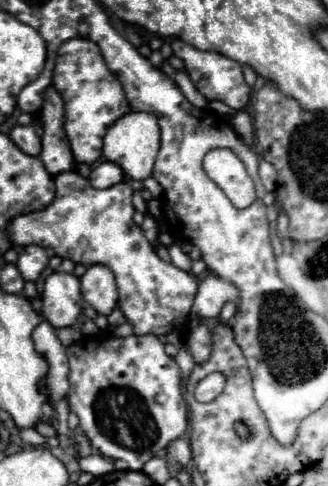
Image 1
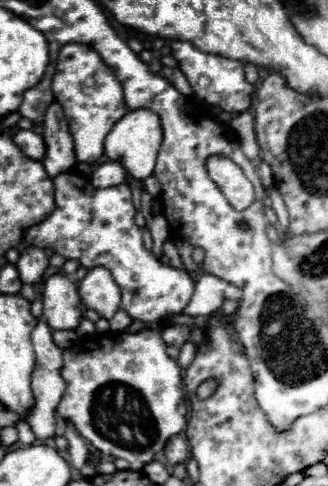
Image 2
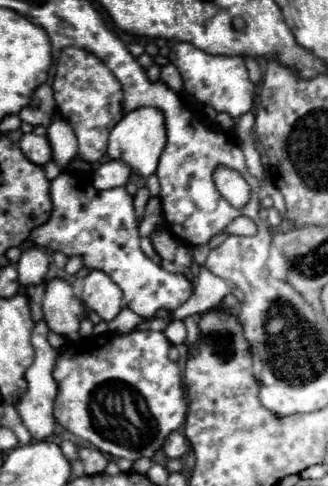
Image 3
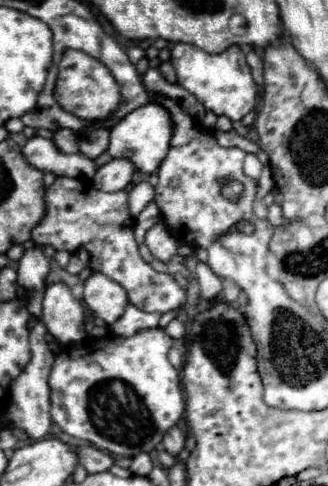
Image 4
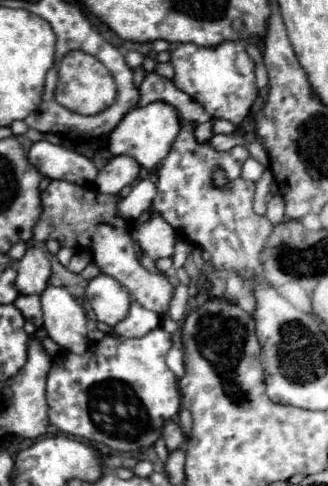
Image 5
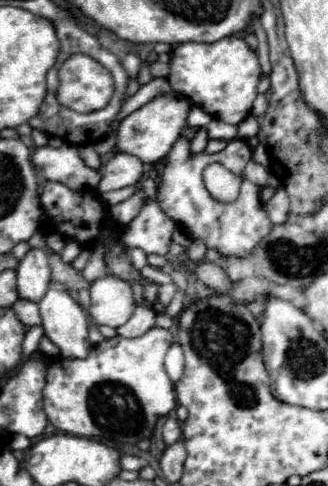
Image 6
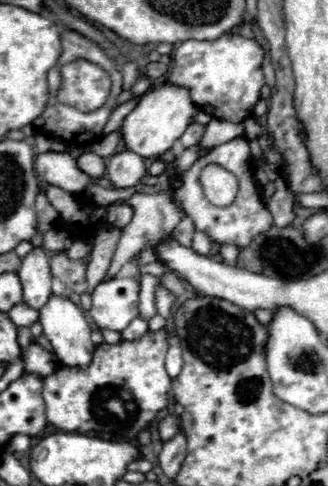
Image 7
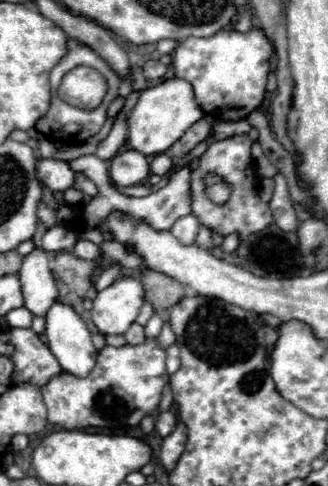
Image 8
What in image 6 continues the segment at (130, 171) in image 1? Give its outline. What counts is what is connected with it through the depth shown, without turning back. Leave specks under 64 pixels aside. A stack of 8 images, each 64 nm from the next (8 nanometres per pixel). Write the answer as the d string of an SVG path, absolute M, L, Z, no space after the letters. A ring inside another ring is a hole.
M178 92L152 98L150 102L146 102L142 108L138 108L136 112L132 112L120 122L120 128L116 130L116 138L118 138L116 152L118 150L128 152L128 154L138 156L146 164L156 164L160 158L164 158L170 152L174 142L182 136L184 128L188 126L186 118L188 118L190 108L192 108L190 100Z

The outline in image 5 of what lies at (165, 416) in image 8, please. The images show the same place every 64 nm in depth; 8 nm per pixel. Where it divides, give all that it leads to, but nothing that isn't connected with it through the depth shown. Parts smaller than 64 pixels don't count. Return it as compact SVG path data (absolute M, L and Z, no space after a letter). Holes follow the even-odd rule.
M172 420L164 426L162 436L164 436L166 446L168 446L168 450L170 450L170 452L172 452L172 450L176 450L176 448L180 448L180 444L184 442L184 434L182 434L180 426L178 426L176 422L172 422Z

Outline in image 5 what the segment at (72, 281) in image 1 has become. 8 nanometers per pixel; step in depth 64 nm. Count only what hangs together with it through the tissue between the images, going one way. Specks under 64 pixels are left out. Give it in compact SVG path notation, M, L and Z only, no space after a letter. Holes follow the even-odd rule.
M48 286L40 296L44 330L68 352L84 354L88 348L88 320L82 304L62 286Z

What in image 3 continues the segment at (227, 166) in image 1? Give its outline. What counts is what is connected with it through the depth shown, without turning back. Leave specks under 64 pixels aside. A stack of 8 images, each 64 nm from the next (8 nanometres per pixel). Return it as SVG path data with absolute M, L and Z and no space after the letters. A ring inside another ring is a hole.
M216 168L214 184L218 192L236 208L242 208L250 198L250 186L238 172L232 172L230 168Z

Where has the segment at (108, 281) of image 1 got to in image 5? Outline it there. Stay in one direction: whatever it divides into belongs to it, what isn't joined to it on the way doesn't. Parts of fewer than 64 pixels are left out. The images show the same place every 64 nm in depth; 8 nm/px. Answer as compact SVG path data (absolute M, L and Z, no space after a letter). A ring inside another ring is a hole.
M100 274L88 282L86 296L90 298L92 310L98 322L116 326L130 310L130 292L112 276Z

